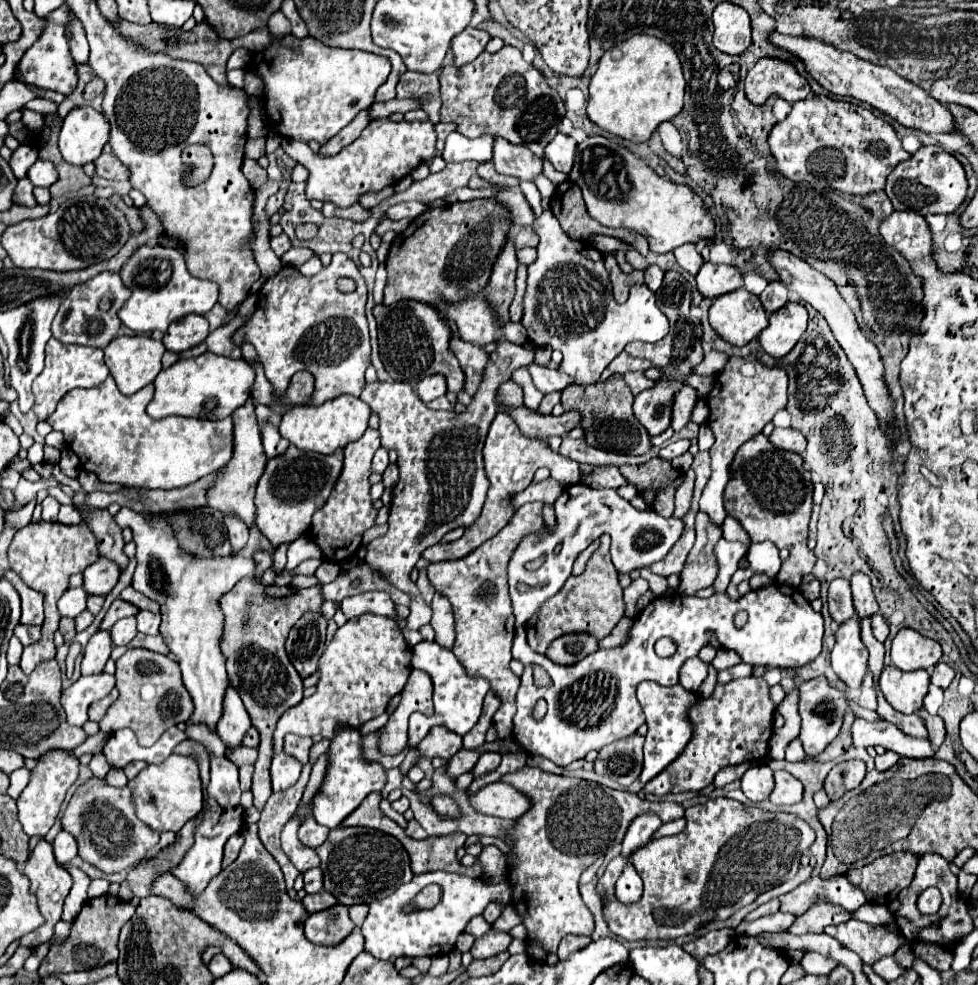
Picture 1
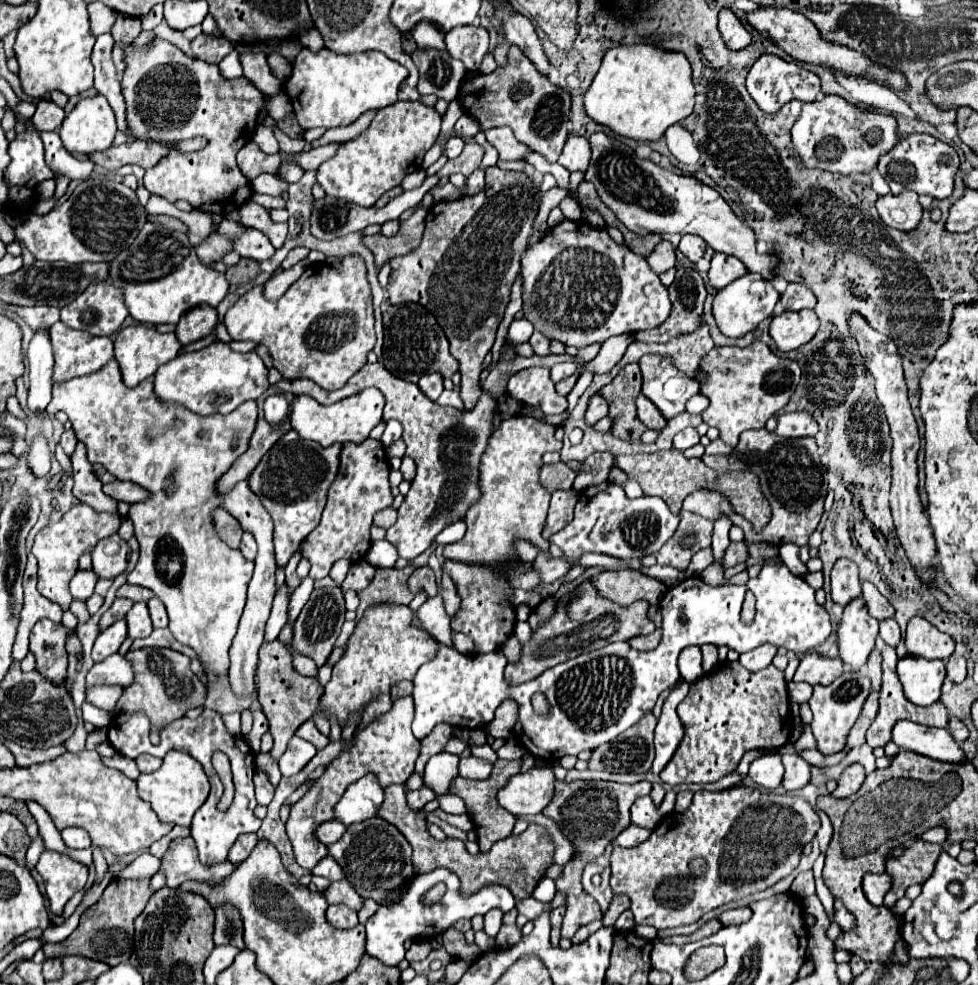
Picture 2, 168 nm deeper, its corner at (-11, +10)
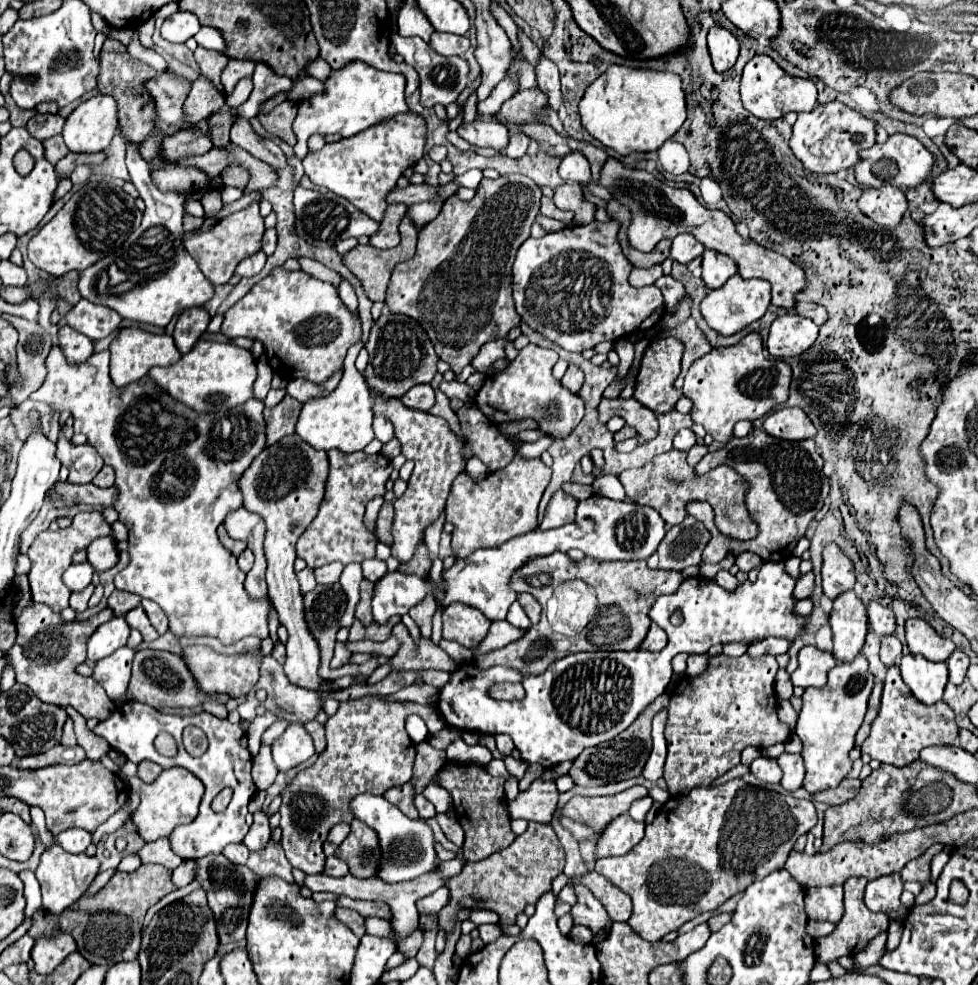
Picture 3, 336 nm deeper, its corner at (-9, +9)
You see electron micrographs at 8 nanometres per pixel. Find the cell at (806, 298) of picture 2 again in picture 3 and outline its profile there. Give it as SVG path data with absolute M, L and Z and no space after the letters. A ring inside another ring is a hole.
M797 301L795 303L795 313L813 319L817 325L823 325L827 321L827 311L821 305L811 303L811 301Z

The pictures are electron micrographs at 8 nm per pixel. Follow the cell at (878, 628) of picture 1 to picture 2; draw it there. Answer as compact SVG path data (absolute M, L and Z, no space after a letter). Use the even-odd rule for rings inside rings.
M889 618L889 620L883 620L881 624L879 624L879 636L883 638L883 642L885 644L889 644L889 646L897 646L899 644L899 640L901 640L901 632L899 632L899 626L897 626L897 622L893 620L893 618Z

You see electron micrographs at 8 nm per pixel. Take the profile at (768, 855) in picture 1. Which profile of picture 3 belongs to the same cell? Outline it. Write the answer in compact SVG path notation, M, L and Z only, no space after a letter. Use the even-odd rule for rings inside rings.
M735 779L719 787L699 787L687 795L671 797L657 811L655 821L645 825L645 837L641 843L637 843L627 855L597 859L595 871L633 899L633 913L627 921L631 929L647 941L659 941L697 915L717 909L729 897L745 891L753 881L783 869L795 841L809 833L815 823L817 813L813 801L759 789Z

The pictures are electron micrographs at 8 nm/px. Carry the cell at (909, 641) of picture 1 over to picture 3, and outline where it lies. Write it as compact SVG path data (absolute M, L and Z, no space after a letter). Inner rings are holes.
M909 619L905 623L905 633L909 651L915 655L923 655L929 661L945 661L955 649L951 639L943 639L923 619Z

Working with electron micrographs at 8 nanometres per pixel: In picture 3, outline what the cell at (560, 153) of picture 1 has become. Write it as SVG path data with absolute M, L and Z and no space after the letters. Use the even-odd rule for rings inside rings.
M571 151L561 159L559 165L559 175L565 181L577 181L581 185L587 185L591 181L591 171L589 171L589 161L583 157L581 151Z

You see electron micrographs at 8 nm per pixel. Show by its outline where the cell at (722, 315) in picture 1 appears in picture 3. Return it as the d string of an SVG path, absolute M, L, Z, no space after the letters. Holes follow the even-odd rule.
M733 275L723 287L713 289L701 301L701 313L709 327L713 327L721 335L733 335L747 325L761 319L771 303L771 285L763 279L743 279L741 275Z

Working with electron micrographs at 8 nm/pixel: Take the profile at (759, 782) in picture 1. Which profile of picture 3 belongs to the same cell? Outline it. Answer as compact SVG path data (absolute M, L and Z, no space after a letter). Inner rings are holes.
M765 755L757 757L751 763L751 773L757 779L765 781L765 783L779 783L781 781L781 775L783 775L781 767L777 765L777 759L771 759L771 757L765 757Z

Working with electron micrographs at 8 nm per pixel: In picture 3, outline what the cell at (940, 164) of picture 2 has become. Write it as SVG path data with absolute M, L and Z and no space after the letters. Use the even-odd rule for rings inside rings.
M905 133L891 135L885 143L875 143L871 149L861 151L861 161L855 167L855 177L859 185L863 187L883 187L883 185L893 185L893 187L919 187L927 183L927 177L931 175L931 169L935 167L935 155L925 149L925 145Z

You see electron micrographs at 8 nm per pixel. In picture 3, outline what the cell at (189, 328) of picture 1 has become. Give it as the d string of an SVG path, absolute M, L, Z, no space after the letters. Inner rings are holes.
M195 307L195 309L187 309L179 315L175 331L173 331L173 339L175 345L181 353L191 351L191 347L203 337L203 333L207 331L207 325L211 321L211 315L203 309L203 307Z

